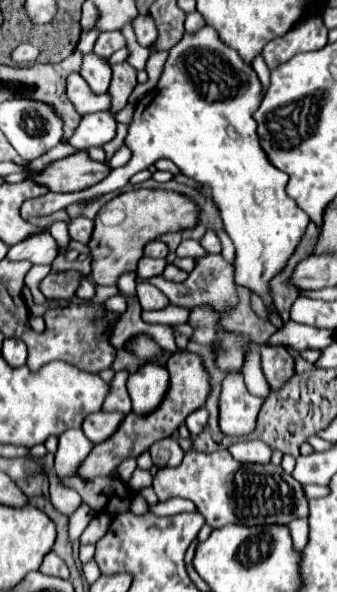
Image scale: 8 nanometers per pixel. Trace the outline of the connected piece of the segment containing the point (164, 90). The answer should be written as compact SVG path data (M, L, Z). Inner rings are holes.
M204 27L194 35L184 35L178 45L170 49L168 61L164 65L162 77L152 91L150 97L144 97L134 111L134 121L130 123L128 135L126 135L126 147L132 151L130 161L114 169L106 179L96 183L94 187L80 191L80 193L46 193L44 197L38 199L28 199L20 213L24 219L28 217L40 217L40 215L52 215L54 211L60 211L76 201L82 199L92 199L110 191L116 191L124 185L128 185L128 179L154 165L158 159L172 159L186 177L196 179L204 187L212 189L214 203L220 209L220 217L224 223L226 233L234 241L236 247L236 283L246 287L250 293L256 293L262 301L270 303L270 281L276 277L280 271L284 271L288 259L292 257L294 249L298 247L300 239L306 233L306 227L310 223L310 217L286 195L284 187L288 183L288 175L284 171L278 171L276 167L270 165L266 159L266 153L262 151L258 143L258 133L256 133L256 121L252 119L252 113L258 109L262 101L262 85L258 81L256 71L246 65L236 51L226 47L218 33L212 27Z

